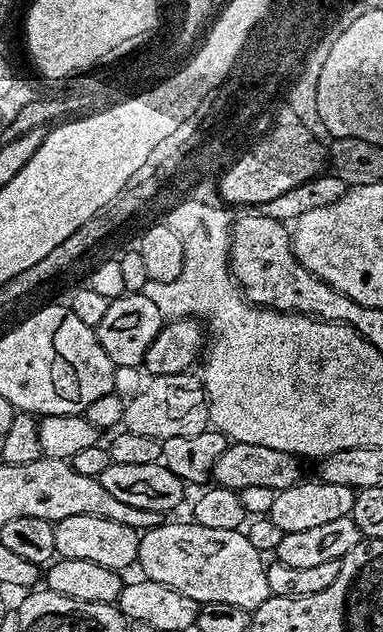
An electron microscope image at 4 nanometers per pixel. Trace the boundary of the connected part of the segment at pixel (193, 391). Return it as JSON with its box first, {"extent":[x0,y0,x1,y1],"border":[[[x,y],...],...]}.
{"extent":[123,372,209,441],"border":[[[183,372],[153,376],[146,387],[125,404],[123,428],[161,441],[170,437],[194,436],[209,428],[208,399],[203,382],[192,373]]]}

